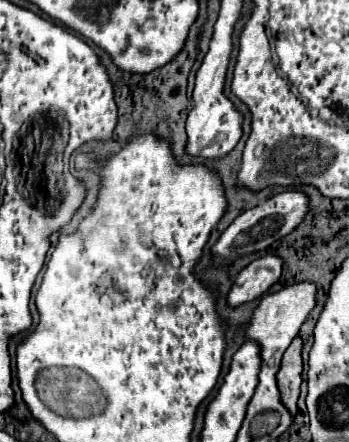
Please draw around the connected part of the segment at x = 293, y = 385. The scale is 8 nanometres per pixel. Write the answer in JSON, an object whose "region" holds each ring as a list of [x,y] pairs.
{"region":[[[296,337],[288,351],[282,357],[282,367],[276,375],[278,387],[282,393],[282,403],[290,409],[292,415],[296,415],[296,401],[300,395],[300,385],[302,385],[302,339]]]}

